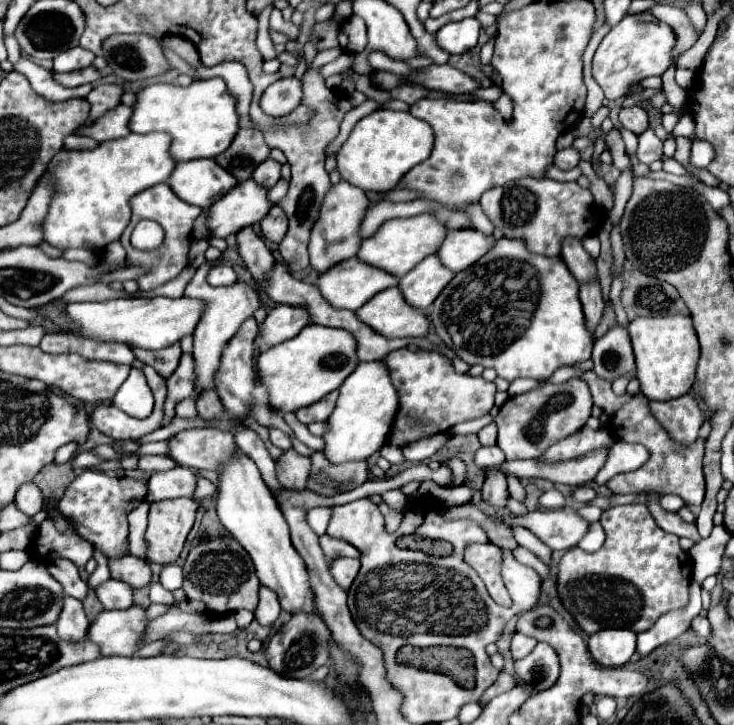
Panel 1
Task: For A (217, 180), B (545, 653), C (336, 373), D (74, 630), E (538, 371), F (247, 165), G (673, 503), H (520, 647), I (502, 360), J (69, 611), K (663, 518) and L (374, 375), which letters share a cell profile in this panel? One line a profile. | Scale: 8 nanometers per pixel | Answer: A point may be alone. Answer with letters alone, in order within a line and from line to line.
A
B
C
D J
E I
F
G
H
K
L

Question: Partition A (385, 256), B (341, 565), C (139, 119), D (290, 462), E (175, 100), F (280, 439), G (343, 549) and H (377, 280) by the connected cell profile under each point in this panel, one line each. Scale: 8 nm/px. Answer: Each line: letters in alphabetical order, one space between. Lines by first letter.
A
B
C E
D
F
G
H

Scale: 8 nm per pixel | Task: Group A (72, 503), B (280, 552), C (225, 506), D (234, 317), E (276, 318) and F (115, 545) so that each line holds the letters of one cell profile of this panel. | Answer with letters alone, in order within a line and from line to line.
A F
B C
D
E

